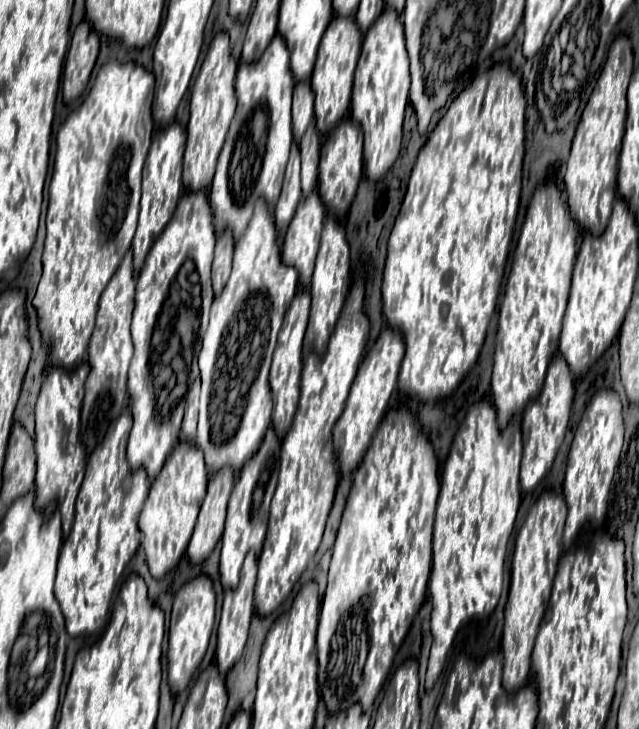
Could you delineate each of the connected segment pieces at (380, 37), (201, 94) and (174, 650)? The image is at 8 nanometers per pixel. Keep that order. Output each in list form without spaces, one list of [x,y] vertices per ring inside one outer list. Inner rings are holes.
[[[384,9],[380,17],[368,29],[356,75],[354,75],[354,93],[352,93],[352,119],[360,123],[364,133],[364,171],[368,179],[378,181],[392,167],[400,153],[402,143],[402,119],[408,103],[408,55],[404,47],[404,27],[394,9]]]
[[[226,31],[214,35],[208,53],[202,61],[202,67],[194,79],[192,95],[190,95],[190,121],[186,127],[188,141],[184,153],[184,171],[182,181],[188,191],[208,189],[212,183],[212,173],[216,169],[216,157],[222,149],[224,137],[228,133],[234,109],[236,109],[236,95],[234,95],[234,77],[236,77],[238,61],[230,53],[230,39]]]
[[[198,575],[176,591],[168,629],[168,683],[172,693],[180,693],[182,689],[186,689],[196,667],[200,665],[214,627],[214,611],[216,611],[216,597],[212,579],[208,575]]]

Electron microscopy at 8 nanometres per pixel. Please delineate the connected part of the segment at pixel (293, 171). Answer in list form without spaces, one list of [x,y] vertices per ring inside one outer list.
[[[292,143],[290,149],[290,159],[286,165],[286,175],[284,175],[284,183],[282,183],[282,193],[280,199],[276,203],[274,209],[274,217],[276,217],[276,227],[278,227],[278,239],[282,241],[288,223],[294,217],[294,211],[298,207],[298,201],[302,197],[300,191],[300,155],[298,155],[298,145]]]

